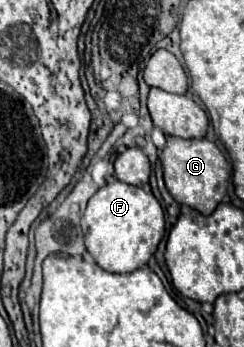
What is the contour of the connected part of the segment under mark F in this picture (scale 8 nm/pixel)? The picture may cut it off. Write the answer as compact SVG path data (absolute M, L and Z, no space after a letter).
M112 179L100 187L88 201L82 215L82 231L88 253L110 273L132 273L148 263L164 237L164 211L152 193L140 187Z

